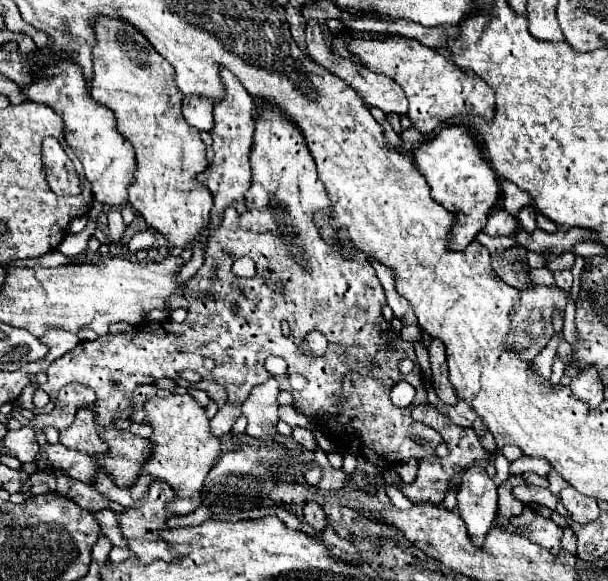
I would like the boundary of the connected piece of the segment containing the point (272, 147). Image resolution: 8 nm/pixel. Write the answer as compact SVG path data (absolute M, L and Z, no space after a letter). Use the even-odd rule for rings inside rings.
M267 101L259 103L257 113L255 113L255 133L253 133L253 147L251 147L249 159L251 159L253 179L251 179L251 187L245 195L247 209L241 215L235 209L227 209L223 213L223 223L211 235L211 241L207 245L205 263L197 271L195 283L189 283L189 291L185 291L185 297L189 301L187 319L183 323L173 323L173 321L161 321L161 323L153 323L153 325L141 323L135 329L135 333L121 333L121 335L109 333L105 337L97 337L95 341L81 341L73 351L65 353L61 359L57 359L49 365L47 383L27 385L17 399L17 405L21 409L31 409L35 415L49 413L55 407L55 399L57 399L59 389L63 385L77 381L77 383L91 387L97 393L97 403L93 403L93 407L97 407L97 423L101 423L105 427L105 425L111 425L113 421L117 421L121 415L123 415L123 419L127 419L131 415L131 411L133 411L131 395L133 395L135 387L145 385L145 383L155 383L161 377L179 379L181 369L197 371L203 379L199 383L195 383L195 387L207 391L209 397L219 407L225 403L241 405L255 385L267 381L263 361L269 355L281 355L289 363L287 375L283 379L277 379L281 391L289 391L295 399L295 407L299 411L303 411L307 417L319 421L321 427L325 427L325 431L329 431L329 435L333 437L335 443L339 443L345 435L347 435L347 439L359 437L359 443L361 443L359 451L381 469L395 467L397 463L411 459L411 457L423 459L423 457L433 455L435 447L443 441L441 435L437 431L433 431L431 427L417 423L411 417L411 411L415 405L427 403L425 391L421 387L421 369L415 363L413 345L397 341L397 339L389 345L385 339L379 337L379 331L389 327L389 323L381 315L381 307L385 305L385 291L383 291L373 267L369 267L367 255L363 251L357 251L357 247L353 247L352 251L349 251L351 259L345 257L343 255L345 243L342 242L346 238L346 231L340 229L336 233L337 241L327 243L321 237L319 229L315 227L313 216L317 211L329 213L331 203L329 203L329 197L325 193L323 183L317 177L315 159L313 159L309 147L305 147L303 133L289 119L289 115L285 115L277 105L271 105ZM243 255L247 255L255 261L257 275L251 279L239 279L231 271L233 261L237 257L243 257ZM265 279L283 281L285 291L283 293L271 291L265 285ZM209 299L221 299L221 303L217 303L217 307L215 307L217 309L215 315L209 315ZM281 321L289 323L289 327L291 327L289 337L283 335ZM315 329L327 337L329 347L327 347L323 357L311 359L299 351L299 345L305 339L305 335L315 331ZM205 357L215 359L213 371L205 371L205 367L203 367ZM405 357L413 359L413 363L415 363L415 369L409 375L403 375L399 371L399 361ZM399 381L407 381L417 389L417 395L407 409L397 409L389 397L393 385ZM35 387L43 389L49 395L49 405L43 409L35 407L31 401ZM333 393L341 393L345 397L341 405L337 405L331 399Z

